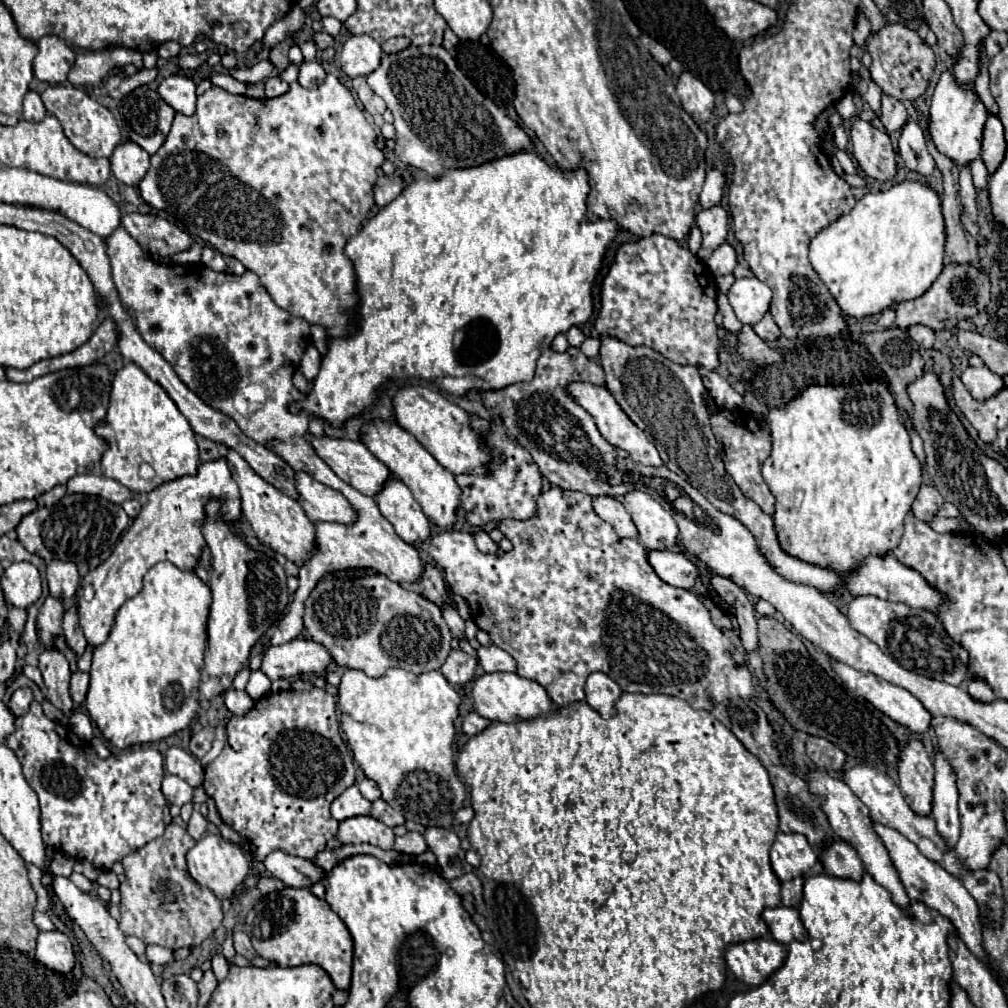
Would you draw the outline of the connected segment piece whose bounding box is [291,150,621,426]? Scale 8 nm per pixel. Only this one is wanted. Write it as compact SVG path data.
M519 150L503 158L485 162L473 168L445 170L439 178L423 178L411 182L391 204L379 210L355 238L345 246L345 254L351 258L357 272L359 304L359 330L355 336L327 342L327 356L321 360L321 370L313 380L313 390L303 402L291 404L291 412L307 410L309 414L323 416L329 424L341 426L347 418L363 412L377 398L377 390L389 378L403 378L405 374L439 374L435 384L455 396L463 396L467 390L499 390L515 382L529 382L535 374L535 364L541 354L539 346L551 346L553 338L567 332L571 326L587 322L593 314L593 284L603 266L607 250L613 246L621 226L615 220L591 222L587 218L589 176L585 168L563 170L551 168L535 150Z

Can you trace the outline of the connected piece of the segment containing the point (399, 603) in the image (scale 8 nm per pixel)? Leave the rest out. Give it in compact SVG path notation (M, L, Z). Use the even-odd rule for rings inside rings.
M383 574L353 580L329 578L321 578L305 600L303 624L311 640L325 646L335 664L361 670L367 676L381 676L389 668L423 674L445 664L451 652L451 632L437 604L403 590Z

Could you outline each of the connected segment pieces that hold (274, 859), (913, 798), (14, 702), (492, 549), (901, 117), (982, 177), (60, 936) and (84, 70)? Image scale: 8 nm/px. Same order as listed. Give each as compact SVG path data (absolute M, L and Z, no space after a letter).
M273 850L263 860L263 864L271 876L279 878L285 886L293 886L293 888L309 888L311 884L315 884L325 876L325 872L317 872L317 868L309 864L309 860L291 856L283 850Z
M909 738L899 752L899 788L915 812L929 814L933 800L933 762L921 740Z
M19 688L13 692L11 700L9 700L9 710L13 712L15 718L19 716L25 716L29 712L29 704L33 702L33 694L31 694L31 688Z
M479 532L475 534L475 542L477 542L477 548L483 552L483 554L495 554L499 550L499 544L495 540L491 540L489 534L485 532Z
M883 96L881 98L881 112L883 112L881 122L883 122L887 132L899 132L909 122L909 114L907 114L905 106L897 98Z
M977 158L977 160L971 162L971 172L973 172L973 184L975 184L975 188L977 188L977 190L985 188L985 186L987 186L987 176L989 176L989 172L987 172L987 168L985 168L985 164L983 164L981 158Z
M59 930L51 932L39 932L37 936L37 948L35 948L35 958L61 974L67 974L75 966L75 954L73 954L73 944L67 938L67 934Z
M111 46L97 52L83 52L75 58L69 70L69 82L73 86L97 86L113 68L123 68L127 64L143 68L141 52L123 46Z

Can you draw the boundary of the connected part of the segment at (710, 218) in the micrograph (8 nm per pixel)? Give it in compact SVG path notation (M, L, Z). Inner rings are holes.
M713 206L709 210L701 210L697 214L697 226L701 230L701 248L697 258L701 262L709 262L709 256L715 248L719 248L727 238L727 212L721 206Z

